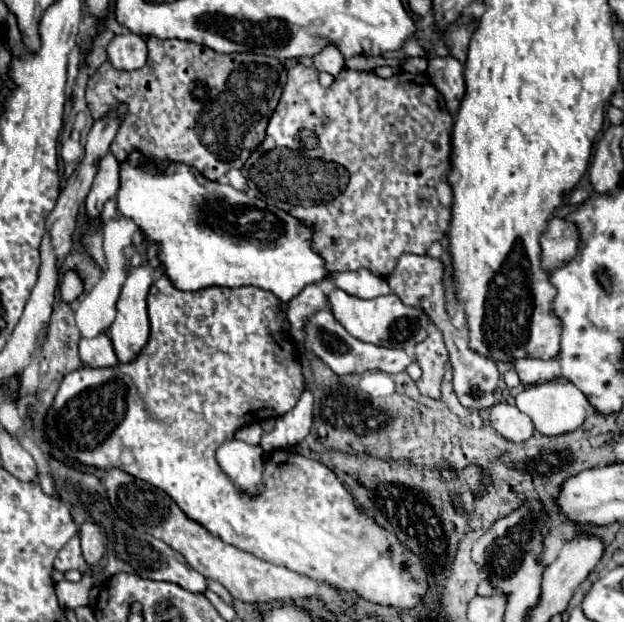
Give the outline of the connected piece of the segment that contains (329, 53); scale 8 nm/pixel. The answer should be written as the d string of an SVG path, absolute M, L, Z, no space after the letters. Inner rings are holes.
M326 45L318 55L314 55L312 61L318 71L328 71L332 75L338 75L344 69L344 57L334 45Z

